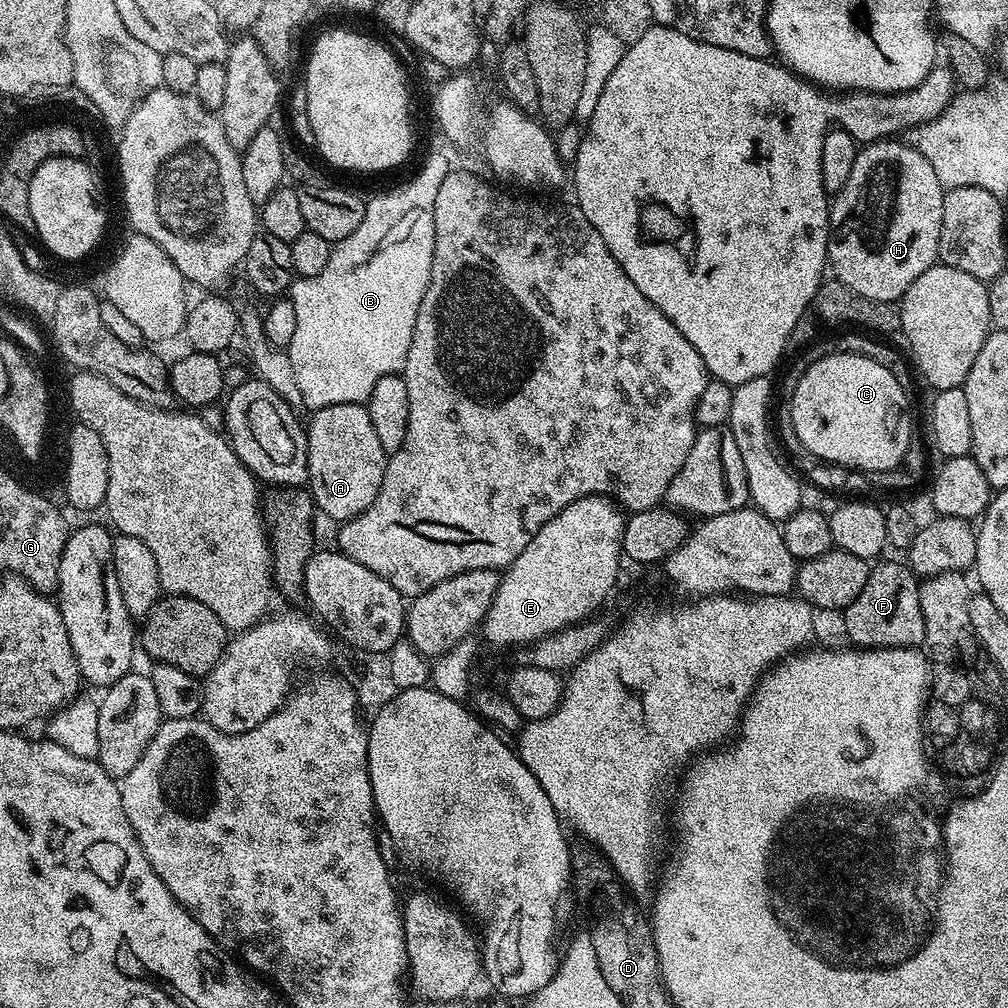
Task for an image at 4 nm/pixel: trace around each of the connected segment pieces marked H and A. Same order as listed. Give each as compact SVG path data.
M889 138L865 143L857 151L854 158L854 166L850 170L850 178L846 181L846 186L842 186L842 190L835 193L834 199L830 204L828 222L831 228L828 233L827 267L830 269L831 275L839 280L845 288L849 288L855 296L861 296L867 300L899 301L906 294L906 290L910 290L912 283L926 269L937 263L940 254L940 235L942 234L942 210L944 209L945 191L942 182L938 182L938 174L934 174L934 166L930 166L930 162L926 162L926 158L922 158L922 154L918 154L918 150L914 150L911 144L905 142L903 139Z
M339 404L317 408L311 413L312 421L307 421L308 433L308 482L312 503L322 513L325 512L335 522L354 519L362 514L378 498L378 490L382 486L386 454L382 450L382 442L378 442L378 434L374 430L374 422L370 422L370 414L364 404Z

